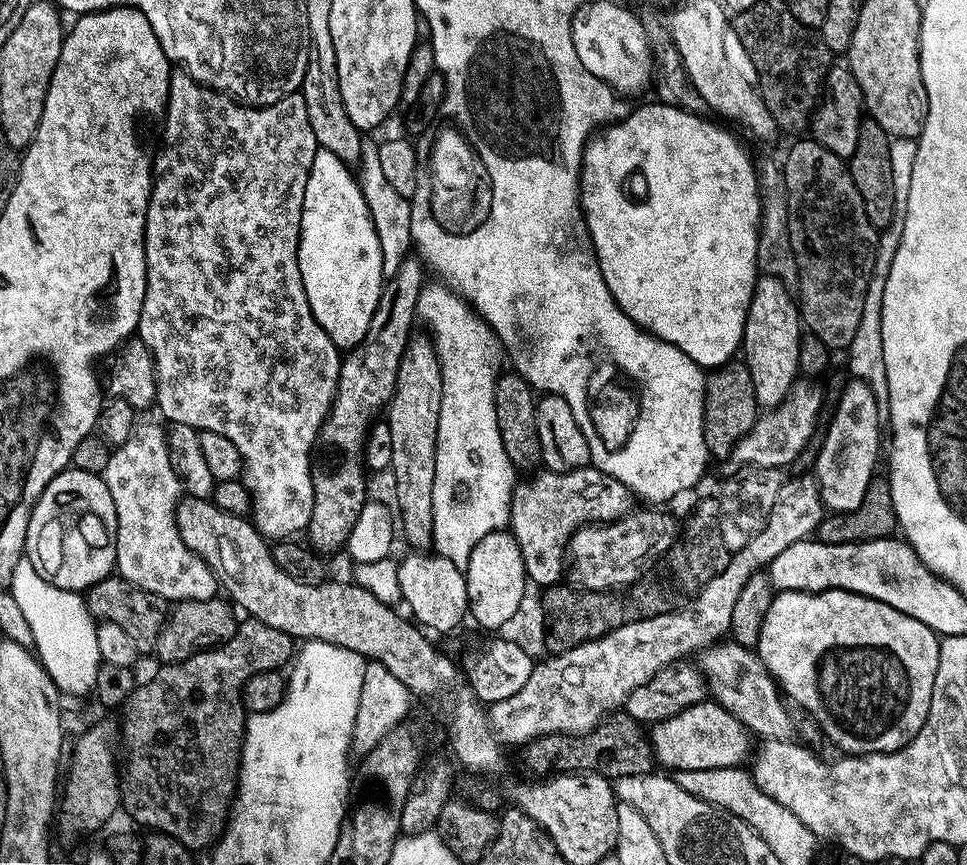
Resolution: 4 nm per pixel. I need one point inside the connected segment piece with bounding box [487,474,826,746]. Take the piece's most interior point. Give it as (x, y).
(574, 691)

